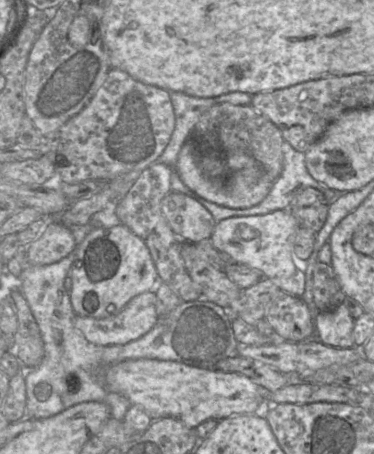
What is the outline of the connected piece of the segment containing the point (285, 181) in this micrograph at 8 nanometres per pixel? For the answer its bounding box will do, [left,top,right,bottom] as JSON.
[171,141,346,223]

